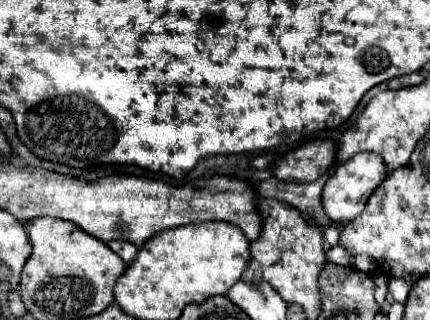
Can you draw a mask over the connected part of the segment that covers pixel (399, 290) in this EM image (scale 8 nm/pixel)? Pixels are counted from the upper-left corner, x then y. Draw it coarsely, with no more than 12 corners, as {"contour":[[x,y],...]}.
{"contour":[[389,280],[389,294],[405,302],[409,284],[405,280]]}

